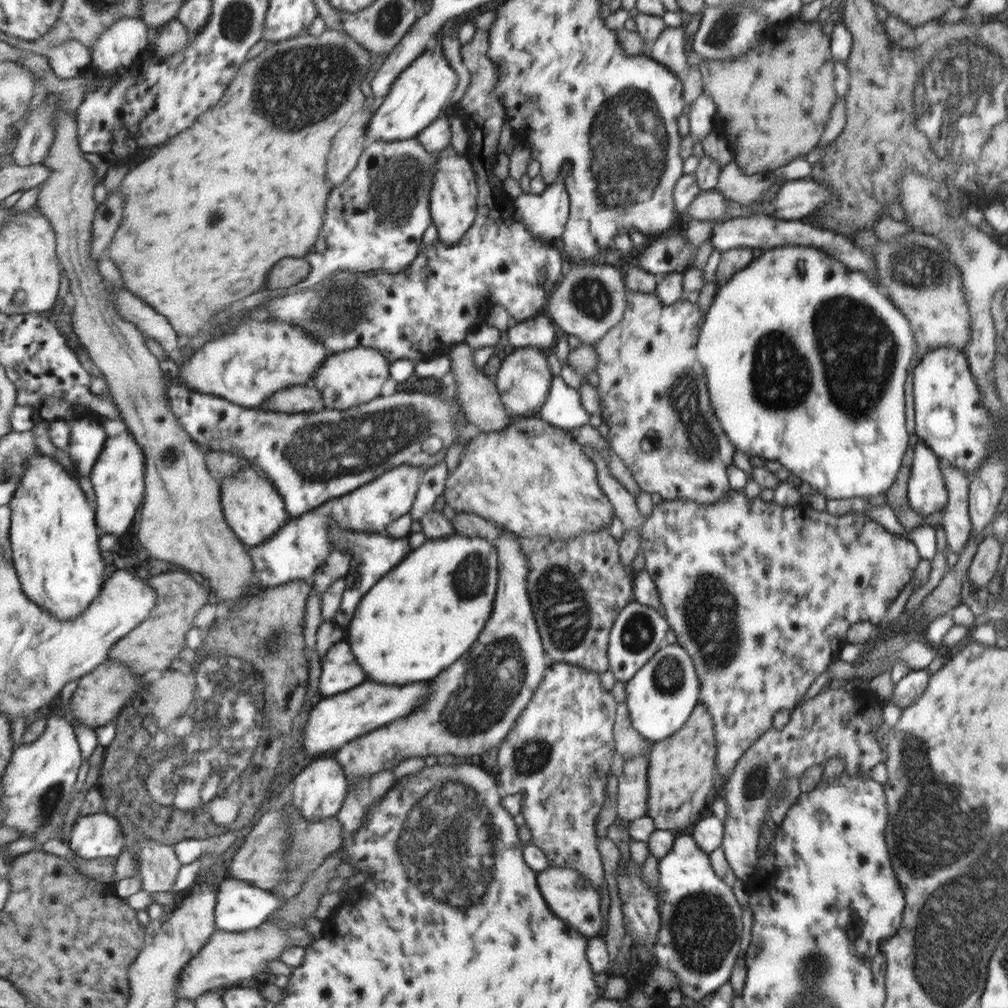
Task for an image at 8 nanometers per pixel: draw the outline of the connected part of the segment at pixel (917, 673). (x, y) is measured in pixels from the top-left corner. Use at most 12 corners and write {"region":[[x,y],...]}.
{"region":[[927,668],[910,670],[894,684],[889,701],[904,709],[925,690]]}

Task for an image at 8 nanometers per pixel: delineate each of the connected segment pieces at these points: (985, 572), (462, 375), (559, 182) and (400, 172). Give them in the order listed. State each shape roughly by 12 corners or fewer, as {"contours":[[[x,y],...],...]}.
{"contours":[[[990,533],[979,541],[966,577],[977,590],[996,571],[1001,544]],[[457,343],[451,360],[455,394],[477,431],[503,429],[511,417],[495,384]],[[563,180],[515,198],[517,219],[533,239],[552,243],[568,219]],[[368,142],[299,287],[418,256],[436,158]]]}

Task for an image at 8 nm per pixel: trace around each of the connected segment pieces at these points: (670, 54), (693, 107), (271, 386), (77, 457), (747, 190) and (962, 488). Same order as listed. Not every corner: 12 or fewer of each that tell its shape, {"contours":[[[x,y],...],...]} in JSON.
{"contours":[[[665,27],[647,54],[679,74],[687,66],[683,29]],[[698,93],[687,112],[689,135],[701,141],[713,126],[716,107]],[[250,319],[194,350],[172,376],[261,406],[314,383],[319,338]],[[100,418],[71,420],[68,454],[91,476],[107,440]],[[731,160],[723,166],[717,191],[747,207],[771,188],[775,177],[745,176]],[[943,466],[940,541],[959,555],[970,540],[967,480]]]}

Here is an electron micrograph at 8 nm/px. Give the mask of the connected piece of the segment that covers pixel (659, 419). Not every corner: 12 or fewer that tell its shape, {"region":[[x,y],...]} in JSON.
{"region":[[625,289],[597,342],[611,449],[640,490],[711,505],[733,446],[709,458],[677,410],[703,380],[705,312]]}

